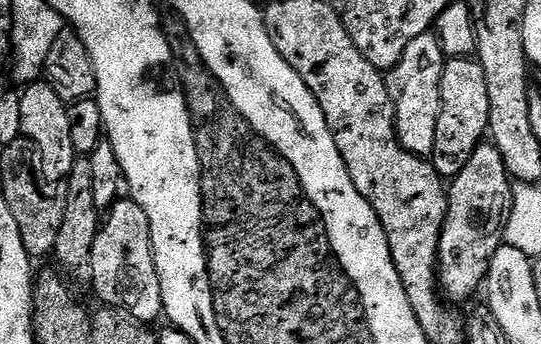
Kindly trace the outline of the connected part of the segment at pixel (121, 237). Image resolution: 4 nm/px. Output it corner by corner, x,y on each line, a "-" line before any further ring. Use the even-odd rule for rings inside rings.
120,199
114,207
106,210
93,243
89,285
95,288
104,306
125,311
133,315
133,319
155,323
158,317
164,316
161,283
149,231
149,215
141,211
136,201

